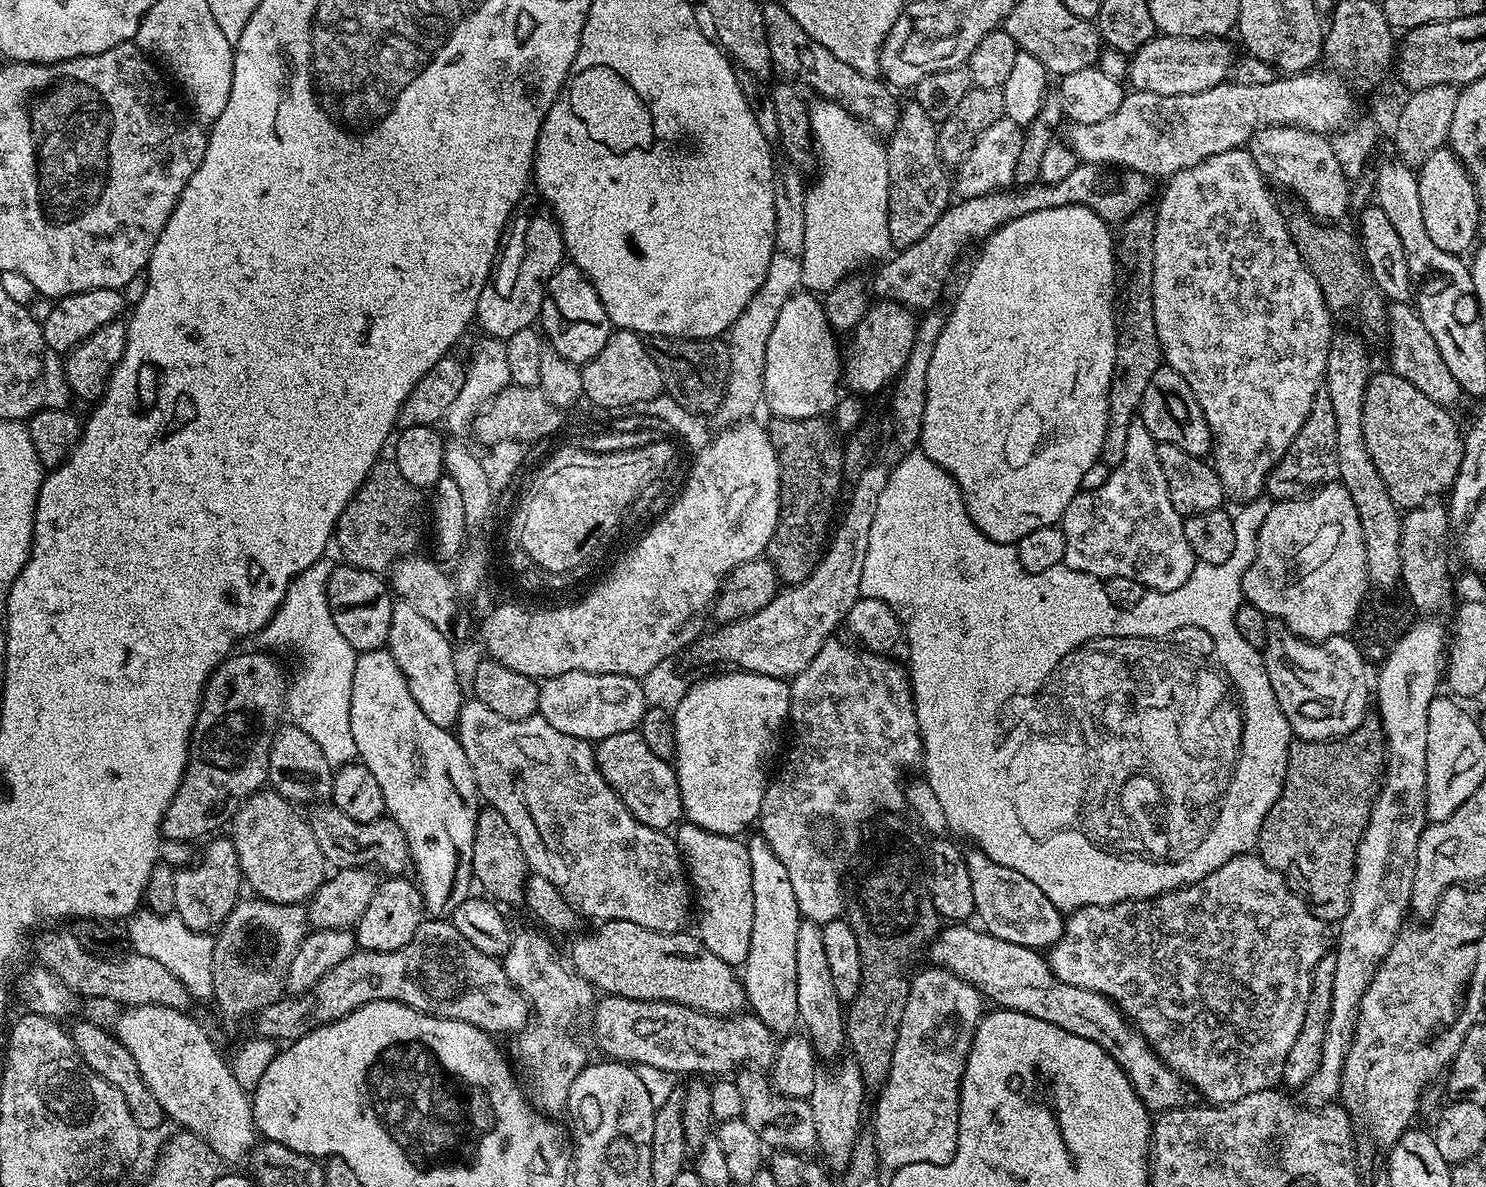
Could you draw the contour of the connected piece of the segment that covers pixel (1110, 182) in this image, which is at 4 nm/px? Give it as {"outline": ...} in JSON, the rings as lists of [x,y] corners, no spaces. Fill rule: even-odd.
{"outline":[[[1077,163],[1076,168],[1062,182],[1046,184],[1037,182],[1023,186],[1013,187],[1011,190],[997,190],[985,196],[975,196],[969,200],[961,199],[960,204],[953,203],[914,242],[914,246],[901,248],[887,262],[881,263],[876,277],[871,277],[870,288],[877,292],[880,300],[893,300],[896,304],[905,304],[913,310],[932,310],[937,307],[936,299],[940,296],[940,287],[948,280],[956,259],[964,252],[968,240],[983,242],[992,233],[1012,220],[1022,218],[1026,214],[1034,214],[1038,210],[1054,210],[1058,206],[1081,204],[1098,214],[1105,224],[1119,225],[1127,220],[1131,212],[1137,212],[1145,207],[1152,196],[1153,181],[1147,176],[1142,176],[1127,170],[1117,171],[1117,176],[1107,176],[1107,171],[1101,170],[1095,164]]]}

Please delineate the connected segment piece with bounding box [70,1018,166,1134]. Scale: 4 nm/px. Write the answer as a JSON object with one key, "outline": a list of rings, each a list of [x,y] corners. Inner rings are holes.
{"outline":[[[80,1018],[76,1022],[77,1024],[70,1028],[70,1035],[78,1054],[86,1062],[86,1066],[90,1066],[90,1070],[94,1070],[94,1074],[98,1074],[106,1082],[110,1082],[110,1086],[114,1086],[120,1091],[122,1098],[126,1098],[126,1102],[130,1106],[130,1114],[134,1114],[134,1122],[140,1127],[141,1133],[148,1134],[155,1128],[166,1124],[162,1106],[146,1086],[146,1082],[138,1070],[138,1062],[134,1062],[130,1050],[126,1050],[123,1042],[117,1040],[109,1029],[94,1026],[89,1020]]]}

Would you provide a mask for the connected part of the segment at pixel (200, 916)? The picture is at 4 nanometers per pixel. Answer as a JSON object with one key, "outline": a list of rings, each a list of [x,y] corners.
{"outline":[[[212,838],[205,843],[209,844],[201,850],[197,864],[184,869],[181,867],[174,878],[174,915],[186,922],[190,930],[205,934],[215,933],[220,928],[242,896],[240,863],[234,842],[231,838],[216,839],[220,838]]]}

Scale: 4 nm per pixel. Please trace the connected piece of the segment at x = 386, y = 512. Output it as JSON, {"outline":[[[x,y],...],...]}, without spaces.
{"outline":[[[387,458],[377,460],[336,523],[334,544],[340,547],[339,559],[367,572],[384,574],[401,556],[415,553],[416,543],[426,536],[426,500],[420,496],[421,489],[402,478],[396,463]]]}

